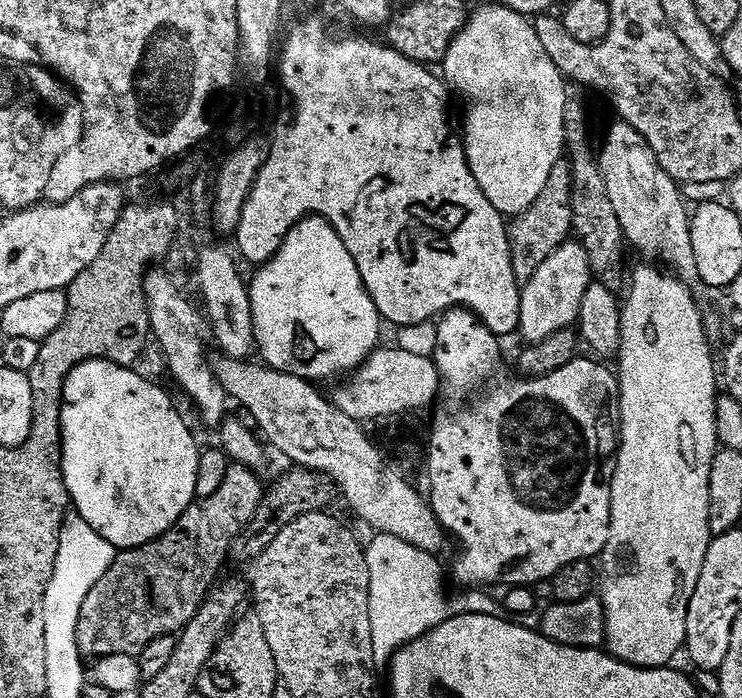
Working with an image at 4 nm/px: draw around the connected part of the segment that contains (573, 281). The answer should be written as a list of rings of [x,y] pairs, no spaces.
[[[566,242],[542,266],[538,274],[527,281],[520,290],[520,326],[518,336],[524,339],[525,345],[537,344],[550,334],[563,328],[572,328],[580,315],[580,303],[586,290],[594,282],[590,258],[579,243]]]

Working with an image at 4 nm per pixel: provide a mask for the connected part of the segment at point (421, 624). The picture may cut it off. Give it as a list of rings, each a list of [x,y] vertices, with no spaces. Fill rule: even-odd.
[[[376,534],[372,541],[367,541],[366,570],[370,570],[370,642],[374,642],[374,662],[377,669],[384,670],[391,665],[397,652],[405,644],[413,644],[430,630],[442,626],[455,616],[466,614],[486,614],[487,616],[504,616],[503,603],[492,596],[487,596],[484,590],[460,590],[457,596],[447,596],[444,593],[444,576],[440,573],[440,564],[433,553],[412,546],[401,538]]]

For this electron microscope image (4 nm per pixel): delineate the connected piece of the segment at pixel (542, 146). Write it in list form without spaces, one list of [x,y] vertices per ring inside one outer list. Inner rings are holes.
[[[492,2],[477,12],[475,9],[469,15],[464,29],[456,35],[443,58],[443,68],[442,76],[447,87],[455,95],[457,92],[464,103],[462,143],[470,170],[478,186],[482,186],[482,194],[486,194],[494,210],[506,218],[522,215],[538,194],[542,194],[550,179],[550,170],[561,163],[566,152],[564,115],[570,99],[566,78],[558,66],[550,62],[550,54],[546,54],[542,42],[538,42],[535,23],[527,16],[514,14],[514,10],[506,10],[498,2]]]

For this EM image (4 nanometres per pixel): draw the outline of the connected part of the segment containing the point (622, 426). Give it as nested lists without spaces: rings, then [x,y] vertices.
[[[644,262],[641,268],[632,272],[632,289],[625,291],[619,305],[621,318],[621,338],[618,361],[618,383],[620,385],[620,407],[618,409],[618,447],[614,457],[614,467],[610,472],[610,538],[606,542],[598,560],[598,595],[604,601],[606,614],[606,648],[617,660],[633,664],[636,668],[663,668],[673,663],[676,655],[681,655],[685,647],[686,614],[690,598],[694,598],[694,586],[702,574],[702,562],[706,562],[708,547],[713,542],[710,530],[710,470],[718,451],[716,435],[716,403],[718,392],[718,364],[712,361],[712,348],[704,330],[704,318],[692,297],[687,283],[671,271],[659,272]]]

